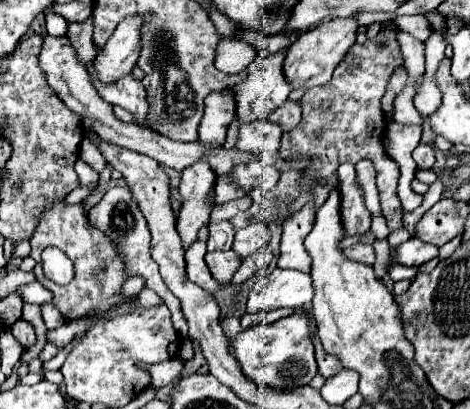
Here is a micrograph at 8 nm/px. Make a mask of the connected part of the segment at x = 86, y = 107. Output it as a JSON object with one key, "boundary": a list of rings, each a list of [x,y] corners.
{"boundary":[[[43,38],[43,50],[39,54],[39,64],[47,76],[47,82],[49,86],[57,92],[57,96],[65,102],[65,106],[69,110],[73,110],[75,114],[81,116],[83,120],[83,126],[87,128],[93,128],[103,140],[107,142],[113,142],[121,148],[129,148],[129,150],[135,150],[135,152],[141,152],[141,154],[147,154],[151,156],[153,160],[157,160],[161,166],[169,166],[169,168],[175,168],[175,170],[185,170],[187,166],[195,164],[195,162],[207,162],[215,174],[227,174],[231,172],[235,166],[239,164],[247,164],[247,162],[253,162],[253,160],[259,160],[261,156],[259,154],[253,154],[253,152],[243,152],[243,150],[237,150],[237,148],[225,148],[225,146],[205,146],[201,144],[199,140],[197,142],[173,142],[149,128],[143,128],[141,124],[137,122],[121,122],[115,112],[113,112],[113,106],[109,102],[105,102],[95,90],[93,90],[93,84],[91,84],[91,78],[85,70],[85,66],[79,62],[77,58],[77,50],[71,46],[69,40],[65,38]]]}

